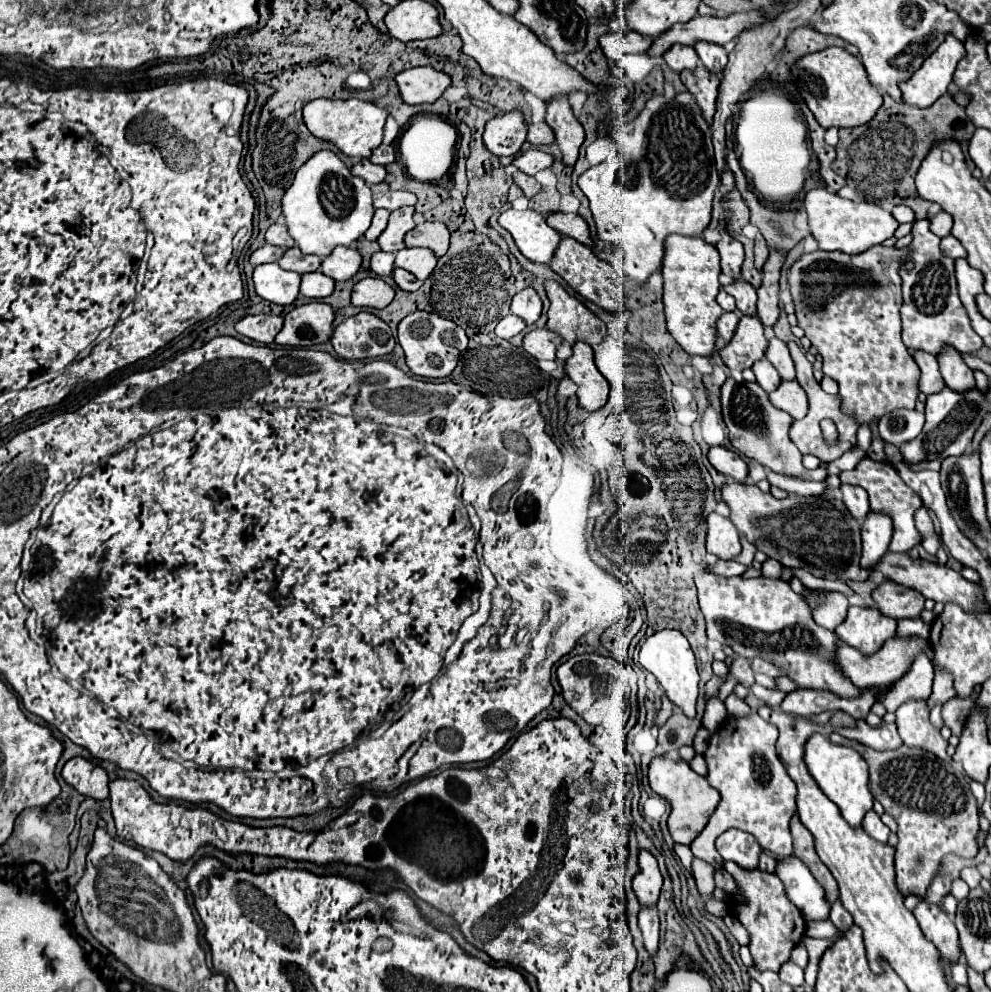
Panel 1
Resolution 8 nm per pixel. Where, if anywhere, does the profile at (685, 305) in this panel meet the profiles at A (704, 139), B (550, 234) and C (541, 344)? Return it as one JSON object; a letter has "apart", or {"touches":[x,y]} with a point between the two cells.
{"A":{"touches":[668,236]},"B":"apart","C":"apart"}

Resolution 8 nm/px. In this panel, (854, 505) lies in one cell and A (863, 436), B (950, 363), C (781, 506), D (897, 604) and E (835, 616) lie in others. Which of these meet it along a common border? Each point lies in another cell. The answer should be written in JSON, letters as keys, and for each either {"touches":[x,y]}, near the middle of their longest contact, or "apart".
{"A":"apart","B":"apart","C":{"touches":[849,511]},"D":"apart","E":"apart"}

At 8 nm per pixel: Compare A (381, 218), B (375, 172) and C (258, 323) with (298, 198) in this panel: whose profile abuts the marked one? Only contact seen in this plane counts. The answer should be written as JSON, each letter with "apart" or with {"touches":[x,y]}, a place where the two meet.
{"A":{"touches":[370,223]},"B":{"touches":[359,177]},"C":"apart"}

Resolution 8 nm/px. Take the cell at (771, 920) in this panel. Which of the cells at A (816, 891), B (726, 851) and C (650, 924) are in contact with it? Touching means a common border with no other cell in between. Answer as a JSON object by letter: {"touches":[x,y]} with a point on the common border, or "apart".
{"A":{"touches":[788,898]},"B":{"touches":[740,864]},"C":"apart"}

